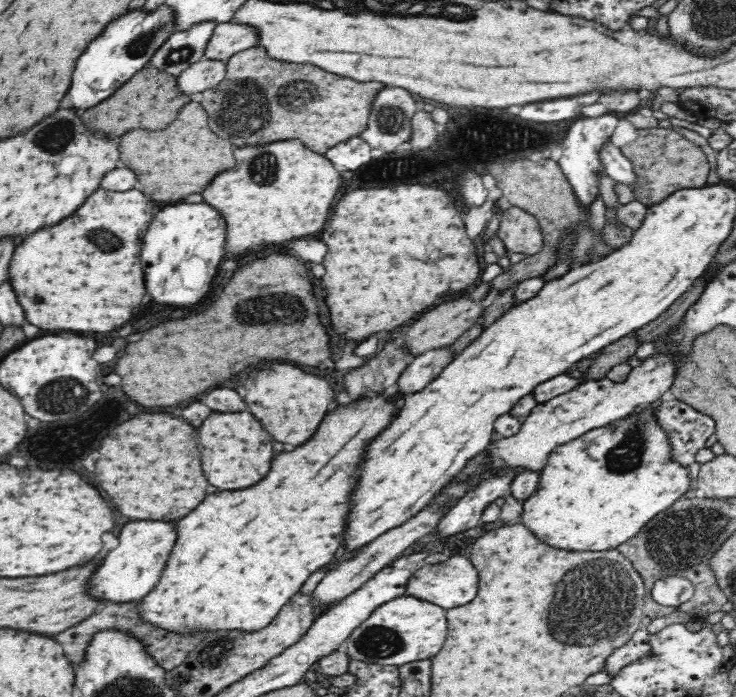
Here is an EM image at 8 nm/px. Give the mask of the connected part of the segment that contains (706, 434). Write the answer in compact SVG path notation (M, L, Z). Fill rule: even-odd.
M676 399L656 405L656 416L672 443L673 458L684 466L692 464L698 451L715 434L715 420Z

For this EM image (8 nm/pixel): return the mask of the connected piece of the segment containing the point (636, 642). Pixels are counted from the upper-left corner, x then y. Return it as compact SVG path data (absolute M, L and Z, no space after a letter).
M644 628L636 630L632 638L624 646L617 648L606 658L602 671L607 672L608 676L614 678L621 668L652 656L653 650L649 638L650 634L648 634L648 631L644 631Z

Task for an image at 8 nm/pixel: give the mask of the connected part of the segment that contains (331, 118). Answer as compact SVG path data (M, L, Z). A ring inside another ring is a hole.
M262 46L235 54L225 63L225 79L197 99L208 112L210 126L218 130L216 134L234 146L258 146L298 138L310 150L324 154L338 142L361 136L368 126L374 96L386 88L380 82L356 82L330 74L312 64L270 60Z

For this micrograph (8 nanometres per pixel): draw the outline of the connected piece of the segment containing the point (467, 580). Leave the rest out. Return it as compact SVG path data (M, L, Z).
M451 555L439 564L427 564L412 574L406 584L405 594L421 601L431 602L440 608L456 608L472 602L478 590L478 572L466 555Z

